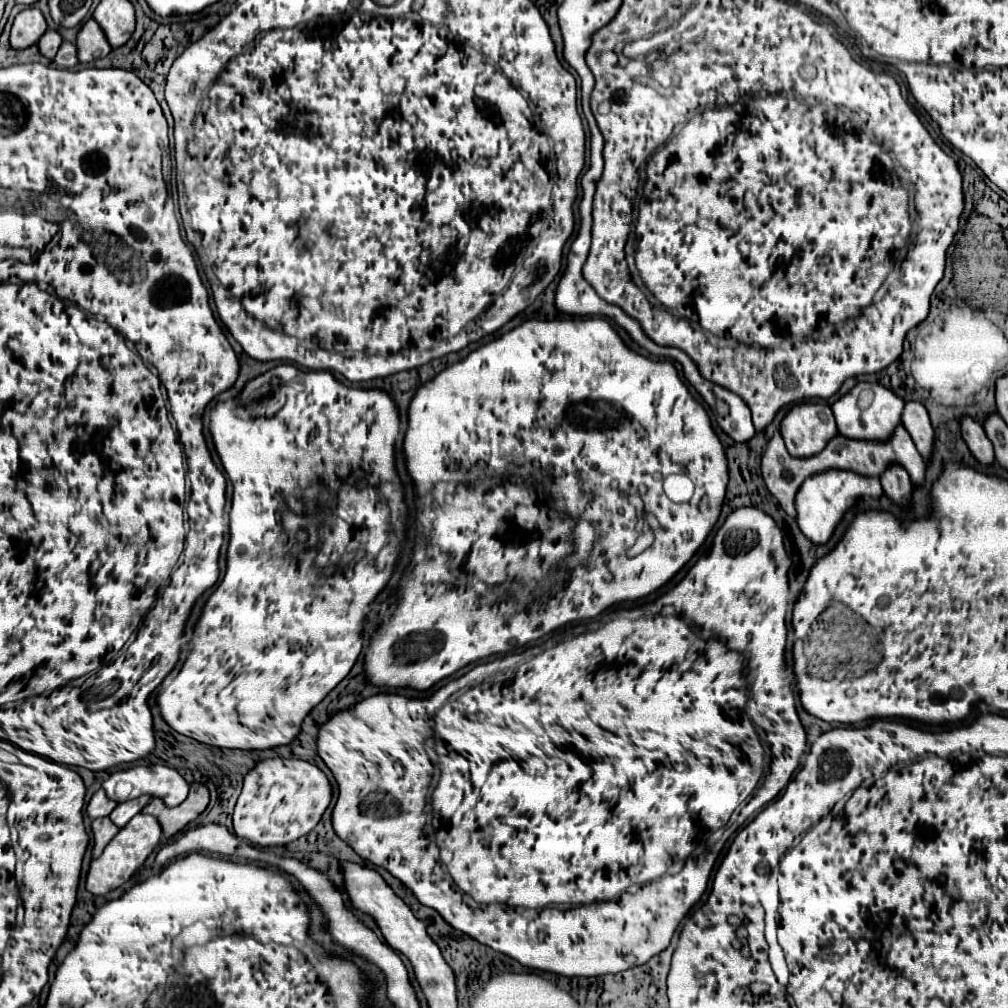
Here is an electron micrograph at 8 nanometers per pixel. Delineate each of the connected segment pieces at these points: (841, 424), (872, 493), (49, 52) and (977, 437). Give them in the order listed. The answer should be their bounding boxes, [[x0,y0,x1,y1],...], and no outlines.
[[831,383,905,439],[795,471,883,545],[37,29,63,59],[961,417,995,465]]

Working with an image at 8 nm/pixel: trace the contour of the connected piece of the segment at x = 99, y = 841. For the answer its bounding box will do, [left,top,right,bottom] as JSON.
[91,817,119,857]

